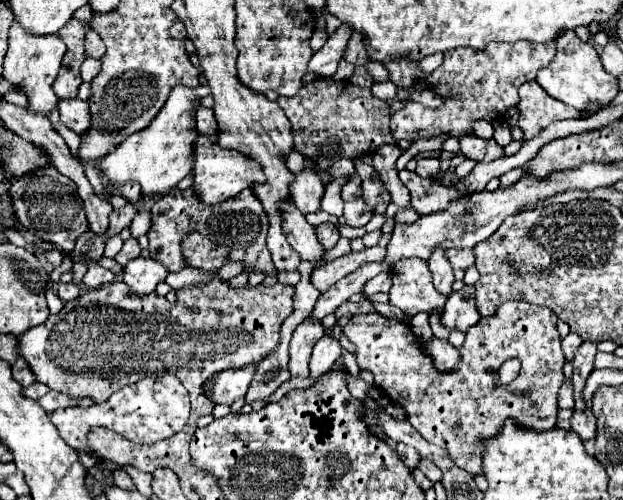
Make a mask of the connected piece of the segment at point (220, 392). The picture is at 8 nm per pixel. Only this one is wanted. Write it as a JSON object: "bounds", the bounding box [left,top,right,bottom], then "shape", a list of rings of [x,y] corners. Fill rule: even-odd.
{"bounds":[204,364,256,404],"shape":[[[248,364],[242,368],[232,368],[232,370],[224,370],[216,376],[212,376],[206,384],[204,390],[208,394],[208,398],[212,398],[212,402],[216,404],[234,404],[238,398],[244,398],[248,392],[248,386],[256,374],[256,364]]]}

